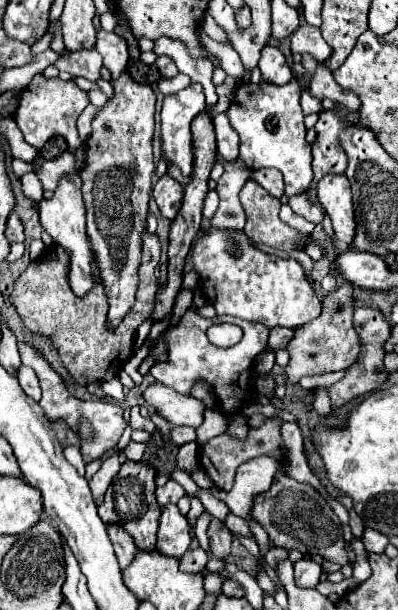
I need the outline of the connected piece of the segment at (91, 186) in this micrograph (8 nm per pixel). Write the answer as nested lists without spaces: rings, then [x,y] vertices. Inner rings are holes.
[[[125,70],[113,80],[115,98],[93,118],[93,134],[85,142],[87,166],[81,170],[83,200],[87,206],[87,236],[95,250],[101,280],[109,298],[109,326],[117,326],[135,304],[137,268],[141,262],[141,236],[149,210],[153,176],[153,114],[155,92],[149,84],[139,84]]]

